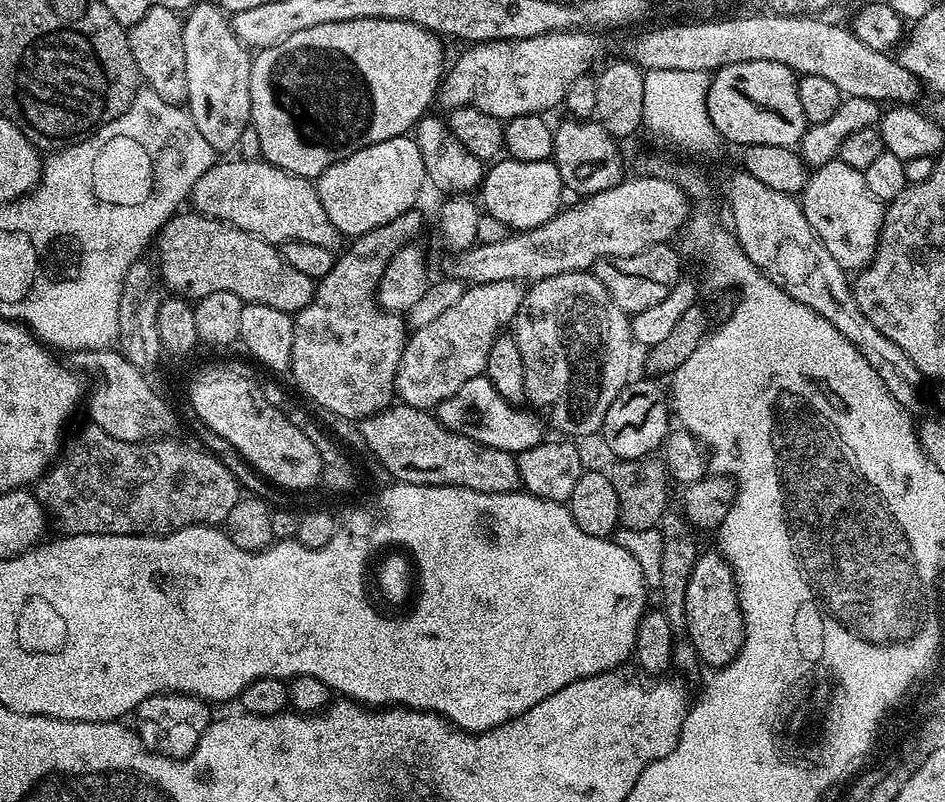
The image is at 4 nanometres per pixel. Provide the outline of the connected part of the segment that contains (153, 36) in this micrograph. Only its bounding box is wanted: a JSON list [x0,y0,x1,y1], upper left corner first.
[127,3,188,105]

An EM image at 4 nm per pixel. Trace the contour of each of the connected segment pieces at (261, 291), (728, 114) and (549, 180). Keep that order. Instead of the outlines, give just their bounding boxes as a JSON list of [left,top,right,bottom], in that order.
[[158,210,316,314],[708,60,806,149],[483,159,566,232]]

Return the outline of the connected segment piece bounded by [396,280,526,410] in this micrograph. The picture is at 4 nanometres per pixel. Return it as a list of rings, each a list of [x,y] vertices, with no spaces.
[[[519,280],[471,285],[446,314],[430,322],[430,326],[415,329],[408,345],[402,348],[402,362],[396,375],[397,397],[411,408],[432,410],[466,386],[468,380],[481,375],[488,366],[490,346],[507,329],[504,327],[515,321],[525,291],[525,285]]]

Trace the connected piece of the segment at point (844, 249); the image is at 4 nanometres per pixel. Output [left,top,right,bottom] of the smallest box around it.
[802,159,885,270]

